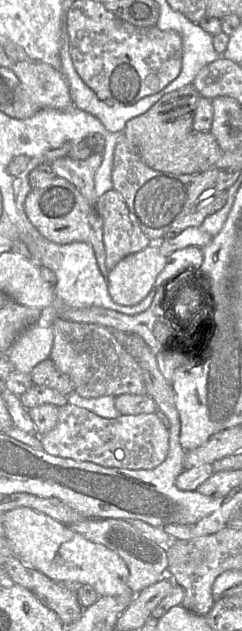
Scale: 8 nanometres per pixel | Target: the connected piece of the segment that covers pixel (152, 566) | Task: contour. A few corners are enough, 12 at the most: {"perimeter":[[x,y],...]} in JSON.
{"perimeter":[[85,518],[70,527],[114,551],[134,595],[167,577],[167,547],[130,521]]}

